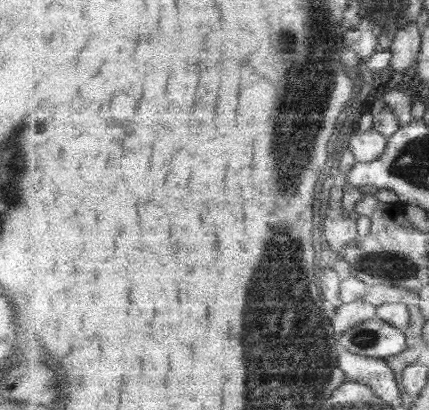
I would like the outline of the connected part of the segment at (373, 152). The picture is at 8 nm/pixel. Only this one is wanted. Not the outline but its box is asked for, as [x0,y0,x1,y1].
[350,128,389,163]

